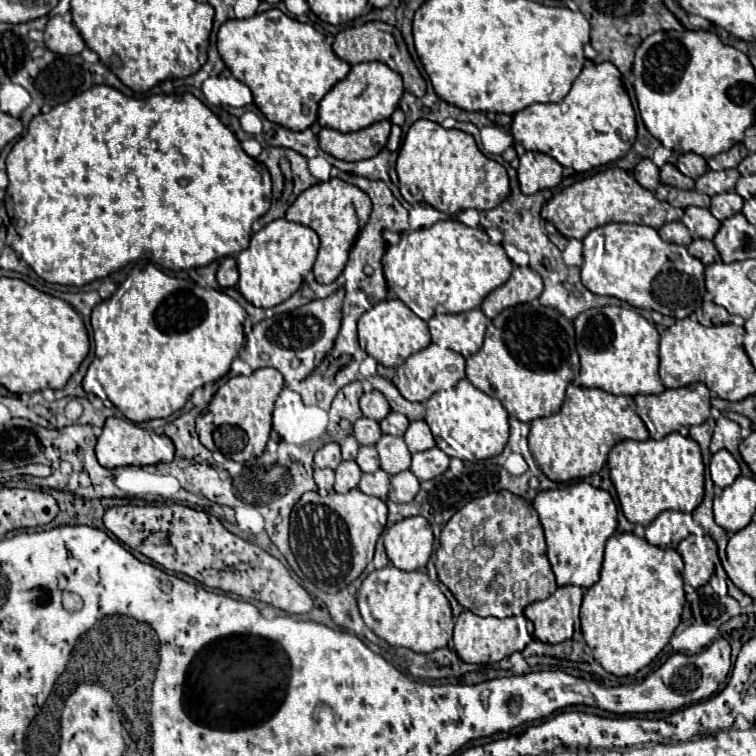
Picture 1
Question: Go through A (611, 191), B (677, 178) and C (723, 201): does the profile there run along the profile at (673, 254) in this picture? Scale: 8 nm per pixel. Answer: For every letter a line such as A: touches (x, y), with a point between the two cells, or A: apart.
A: touches (621, 222)
B: apart
C: apart

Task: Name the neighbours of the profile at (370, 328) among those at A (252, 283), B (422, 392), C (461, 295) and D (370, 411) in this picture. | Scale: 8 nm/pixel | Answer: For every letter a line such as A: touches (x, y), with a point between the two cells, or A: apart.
A: apart
B: touches (412, 354)
C: touches (409, 308)
D: apart

